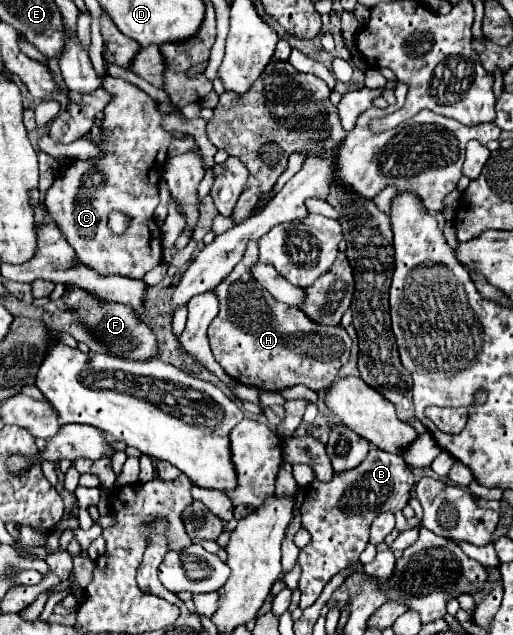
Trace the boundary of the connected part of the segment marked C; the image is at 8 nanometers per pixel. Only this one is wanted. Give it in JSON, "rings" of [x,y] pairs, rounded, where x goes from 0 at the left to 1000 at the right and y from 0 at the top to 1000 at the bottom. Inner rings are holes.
{"rings":[[[209,121],[199,137],[222,153],[205,172],[201,191],[209,225],[197,228],[197,235],[205,235],[209,244],[189,257],[142,254],[127,276],[107,282],[92,301],[88,323],[158,414],[197,433],[228,430],[279,439],[287,427],[314,414],[314,364],[298,335],[310,323],[306,288],[337,209],[322,206],[314,197],[322,178],[314,178],[306,162],[259,131]],[[220,329],[236,329],[259,345],[244,370],[220,370],[209,361],[209,339]]]}

